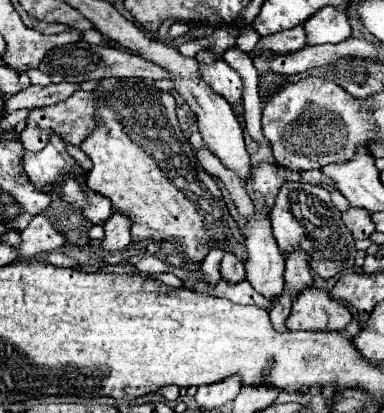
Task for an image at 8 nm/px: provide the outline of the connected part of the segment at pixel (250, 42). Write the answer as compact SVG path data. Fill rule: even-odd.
M245 27L245 29L241 29L241 33L237 37L237 47L241 51L249 53L257 45L257 41L259 41L259 35L255 33L255 29L253 27Z

